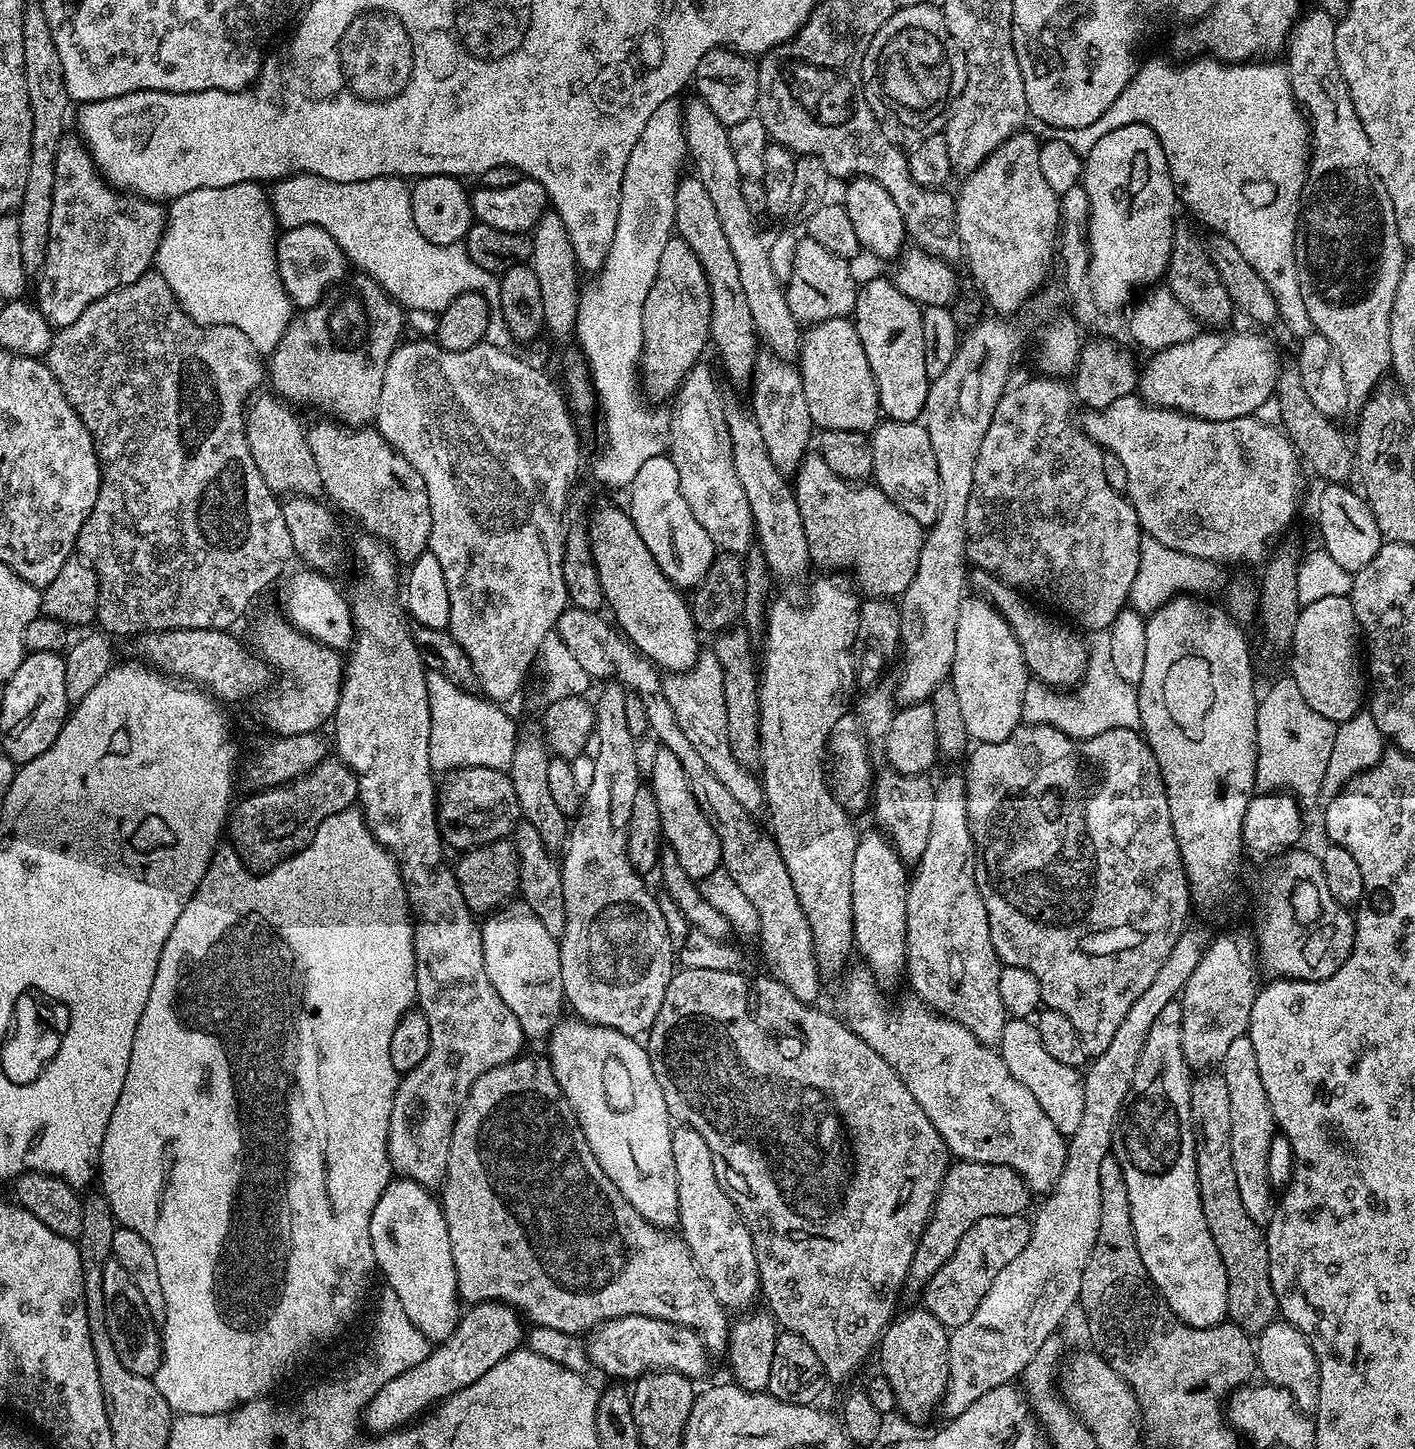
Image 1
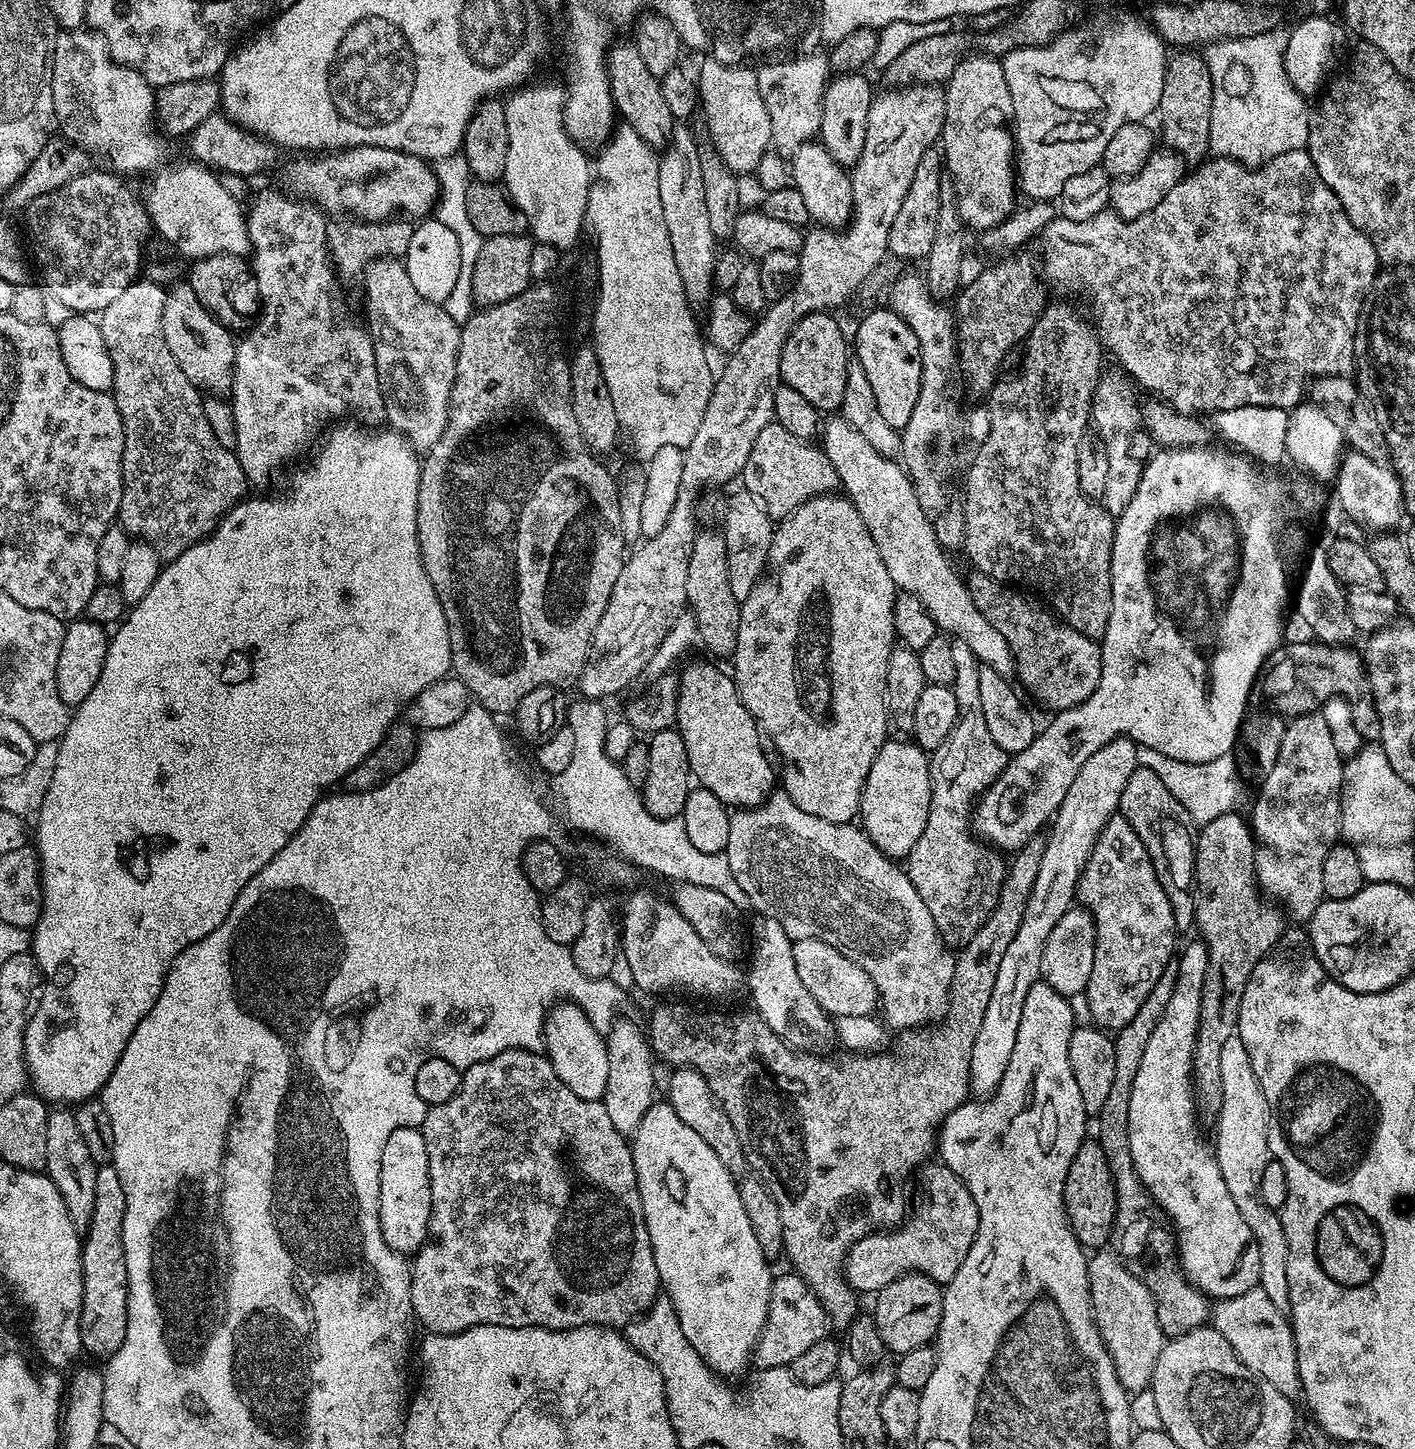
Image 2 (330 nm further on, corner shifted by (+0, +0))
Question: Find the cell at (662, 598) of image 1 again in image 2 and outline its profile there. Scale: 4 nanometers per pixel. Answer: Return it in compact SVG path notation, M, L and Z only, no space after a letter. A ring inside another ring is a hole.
M688 664L679 677L675 727L686 742L693 777L699 787L710 790L729 809L757 808L772 795L772 783L777 783L778 776L768 765L762 733L740 701L735 679L712 664Z

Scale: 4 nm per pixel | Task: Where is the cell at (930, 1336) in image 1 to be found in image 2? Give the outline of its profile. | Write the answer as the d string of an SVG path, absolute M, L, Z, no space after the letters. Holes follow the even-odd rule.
M908 1272L900 1276L890 1286L875 1293L876 1300L876 1332L880 1340L895 1354L903 1354L929 1346L935 1341L940 1330L944 1293L941 1285L935 1284L929 1276L920 1272Z

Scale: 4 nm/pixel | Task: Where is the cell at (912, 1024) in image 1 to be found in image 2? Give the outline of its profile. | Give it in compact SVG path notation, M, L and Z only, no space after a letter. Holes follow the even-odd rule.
M816 938L792 941L794 967L798 969L798 978L802 978L802 986L814 994L818 1006L822 1006L829 1017L858 1015L871 1016L877 1011L878 997L874 982L864 965L852 962L845 954L840 953L834 946Z

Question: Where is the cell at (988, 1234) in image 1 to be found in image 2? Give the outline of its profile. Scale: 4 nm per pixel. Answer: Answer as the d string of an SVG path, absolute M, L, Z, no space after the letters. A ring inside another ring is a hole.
M929 1162L923 1165L919 1169L919 1176L920 1197L917 1200L915 1197L904 1223L891 1230L873 1230L848 1251L848 1256L844 1259L844 1277L857 1293L878 1293L886 1286L890 1286L890 1282L908 1272L920 1272L924 1276L929 1276L935 1284L943 1286L952 1281L954 1274L958 1274L958 1266L966 1262L966 1254L970 1254L970 1246L974 1246L974 1238L980 1225L978 1206L970 1190L966 1190L962 1178L958 1178L958 1174L954 1174L954 1170L950 1170L942 1162Z

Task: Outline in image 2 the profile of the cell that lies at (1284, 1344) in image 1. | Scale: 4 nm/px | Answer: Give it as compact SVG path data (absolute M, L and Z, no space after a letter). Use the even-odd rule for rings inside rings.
M1257 1286L1246 1290L1246 1294L1238 1294L1238 1298L1219 1301L1211 1309L1210 1324L1218 1329L1226 1342L1230 1342L1234 1354L1238 1354L1247 1371L1270 1382L1270 1386L1274 1386L1274 1390L1278 1390L1283 1396L1296 1398L1301 1395L1292 1325L1286 1313L1278 1310L1274 1302L1270 1302L1266 1290Z

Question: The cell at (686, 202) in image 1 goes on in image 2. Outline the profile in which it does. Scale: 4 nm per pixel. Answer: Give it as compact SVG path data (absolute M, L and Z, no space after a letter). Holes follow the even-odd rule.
M613 43L606 53L608 65L608 81L612 86L612 100L616 103L617 111L623 123L629 124L651 148L667 149L672 143L674 119L668 106L661 77L650 74L646 70L646 62L642 62L642 54L638 54L635 43Z

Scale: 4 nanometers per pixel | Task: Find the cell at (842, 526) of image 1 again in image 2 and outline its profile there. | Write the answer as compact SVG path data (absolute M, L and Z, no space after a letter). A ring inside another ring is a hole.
M771 423L754 441L750 458L742 473L744 488L749 497L759 500L773 522L785 520L800 504L816 496L835 493L841 487L838 474L822 447L794 438L778 423Z

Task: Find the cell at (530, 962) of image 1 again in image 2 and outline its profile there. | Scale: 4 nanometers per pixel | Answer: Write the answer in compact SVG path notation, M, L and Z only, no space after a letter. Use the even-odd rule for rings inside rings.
M557 1002L548 1009L548 1014L544 1017L543 1051L554 1066L558 1078L562 1078L562 1082L566 1082L566 1086L570 1086L570 1090L574 1090L574 1094L578 1094L578 1098L603 1101L610 1078L608 1045L605 1037L595 1028L588 1015L580 1007L571 1002Z

